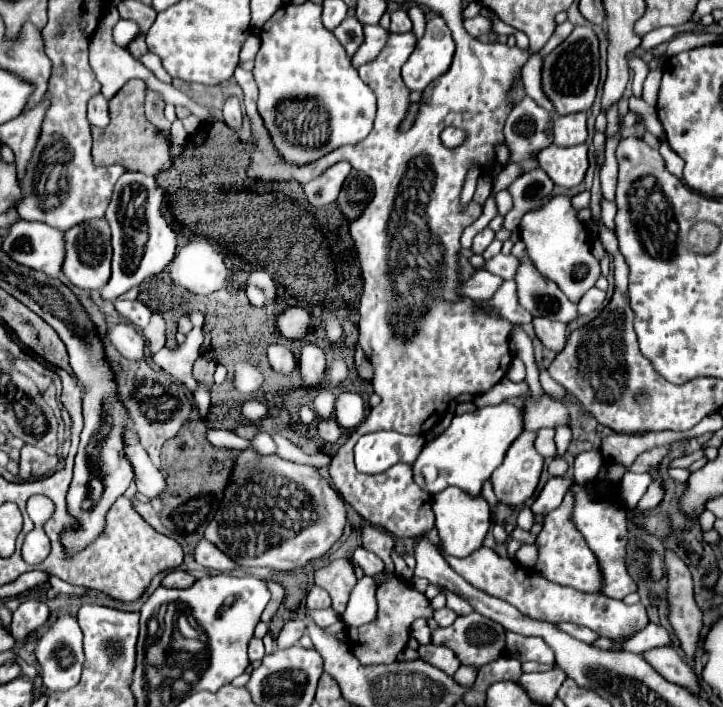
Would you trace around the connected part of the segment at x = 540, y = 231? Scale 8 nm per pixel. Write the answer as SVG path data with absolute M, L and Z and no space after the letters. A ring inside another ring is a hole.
M555 196L539 210L527 212L519 224L519 232L521 232L521 240L527 246L527 254L533 262L533 266L545 278L551 278L567 294L569 300L579 302L581 296L601 276L599 262L591 256L590 234L587 232L587 228L577 220L577 210L571 206L571 200L567 196ZM583 280L589 280L589 284L577 286Z

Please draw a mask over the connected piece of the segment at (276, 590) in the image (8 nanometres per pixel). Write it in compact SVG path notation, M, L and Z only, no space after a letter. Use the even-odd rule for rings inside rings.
M267 582L267 588L269 588L269 592L271 592L271 600L269 600L267 608L265 608L263 614L261 614L261 620L263 620L263 622L269 622L269 620L273 618L273 614L277 612L277 608L279 608L279 604L281 604L281 600L283 600L283 586L281 586L281 584Z

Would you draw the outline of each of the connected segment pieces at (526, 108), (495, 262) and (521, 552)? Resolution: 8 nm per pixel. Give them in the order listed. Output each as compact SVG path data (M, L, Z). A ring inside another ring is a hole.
M525 96L513 106L505 124L505 142L509 148L509 162L521 168L521 174L537 170L537 154L551 146L553 136L547 132L551 112L541 108L533 98Z
M497 254L495 258L491 258L491 260L485 264L485 270L501 276L503 280L513 280L517 268L519 268L519 260L517 260L513 254L509 254L509 256Z
M523 544L519 550L517 550L517 562L527 566L527 568L533 568L535 562L539 558L539 548L537 544Z

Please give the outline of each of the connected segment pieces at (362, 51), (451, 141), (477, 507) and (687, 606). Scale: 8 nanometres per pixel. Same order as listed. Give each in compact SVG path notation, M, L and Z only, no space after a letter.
M365 26L365 42L357 50L357 54L351 58L351 64L357 68L359 64L371 62L371 58L381 54L383 46L387 44L387 38L389 38L389 30L381 26Z
M450 126L443 130L443 134L441 134L441 140L443 140L445 147L455 148L463 144L465 141L465 132L463 132L461 129Z
M451 486L433 498L433 512L435 512L435 528L441 538L439 552L443 556L465 558L483 546L483 540L491 526L489 524L491 512L485 498L473 498L469 494L463 494L463 490Z
M665 550L665 572L667 572L667 604L669 624L679 640L687 660L693 660L699 632L703 628L701 610L693 600L693 580L687 564L673 550Z

